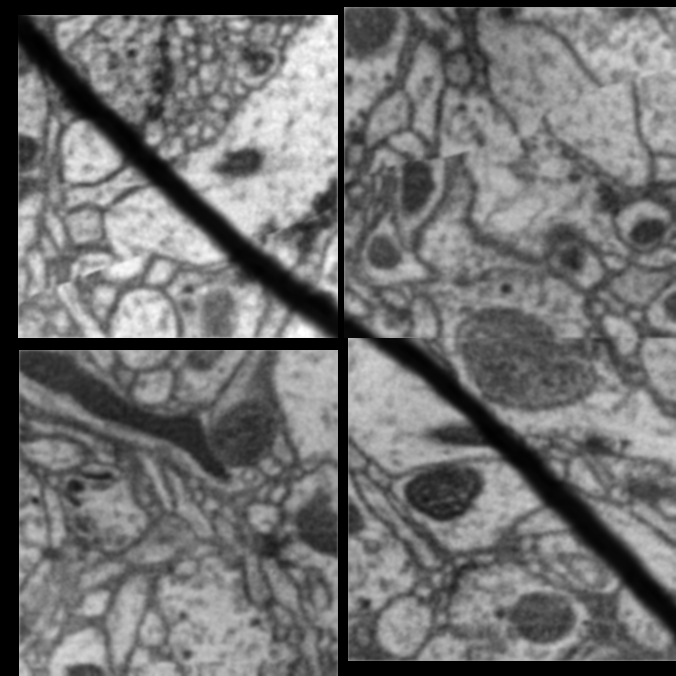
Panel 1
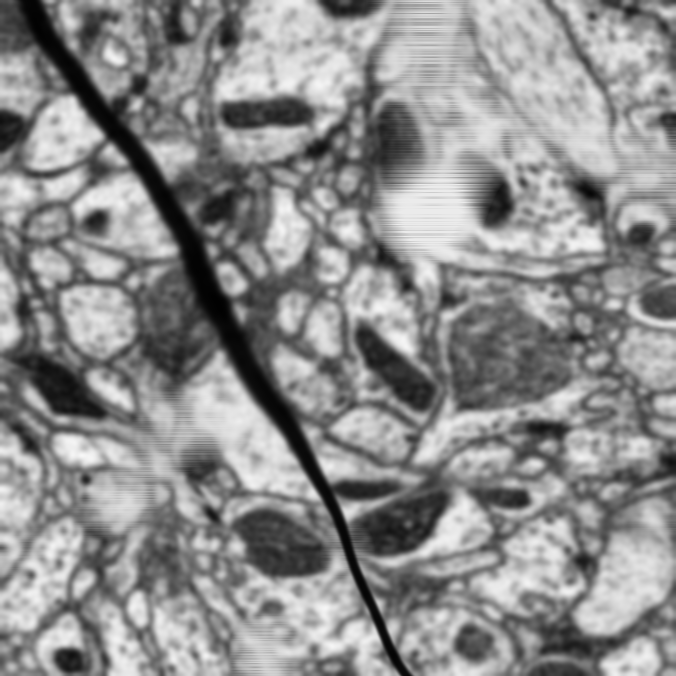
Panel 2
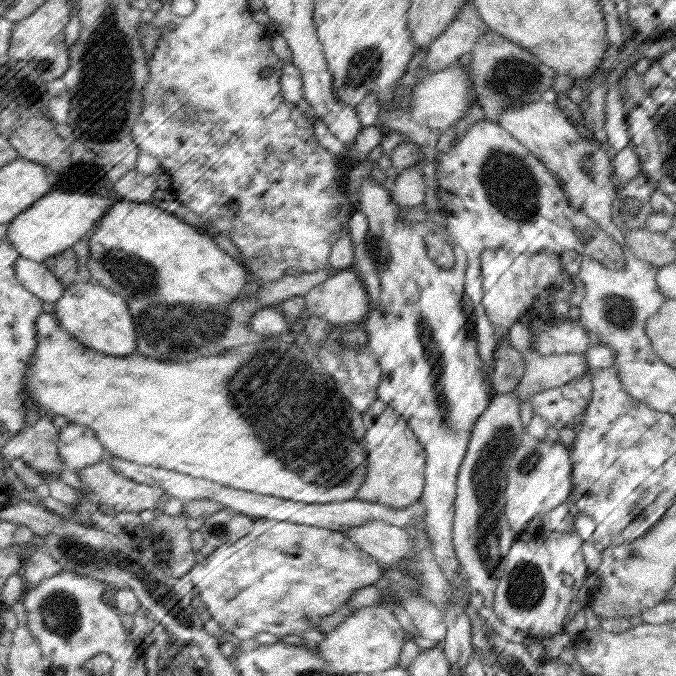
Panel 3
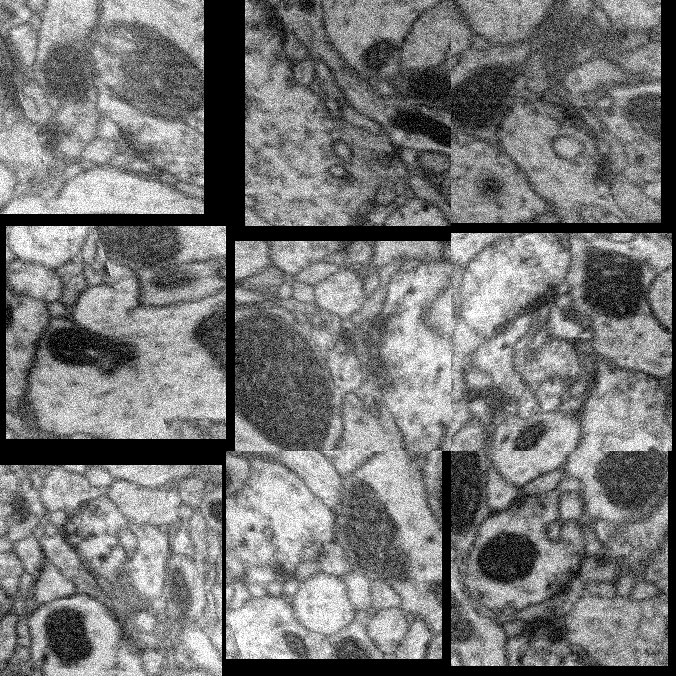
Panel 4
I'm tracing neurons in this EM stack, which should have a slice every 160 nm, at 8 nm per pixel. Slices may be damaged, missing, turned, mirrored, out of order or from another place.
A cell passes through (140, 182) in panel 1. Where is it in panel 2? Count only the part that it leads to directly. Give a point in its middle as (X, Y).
(18, 197)

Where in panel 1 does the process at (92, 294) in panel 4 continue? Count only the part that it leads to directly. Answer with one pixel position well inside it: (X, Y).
(145, 333)

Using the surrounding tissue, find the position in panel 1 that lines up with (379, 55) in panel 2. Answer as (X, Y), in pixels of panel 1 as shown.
(387, 106)

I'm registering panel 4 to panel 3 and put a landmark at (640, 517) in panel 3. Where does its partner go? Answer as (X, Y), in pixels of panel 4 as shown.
(638, 475)

